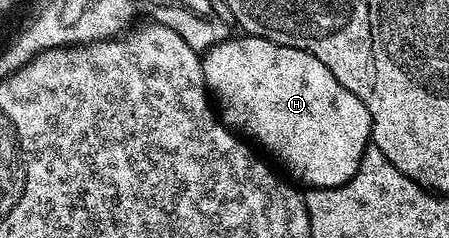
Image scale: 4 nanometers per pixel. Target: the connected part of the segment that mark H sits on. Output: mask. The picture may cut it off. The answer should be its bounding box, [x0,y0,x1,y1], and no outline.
[203,37,371,190]

